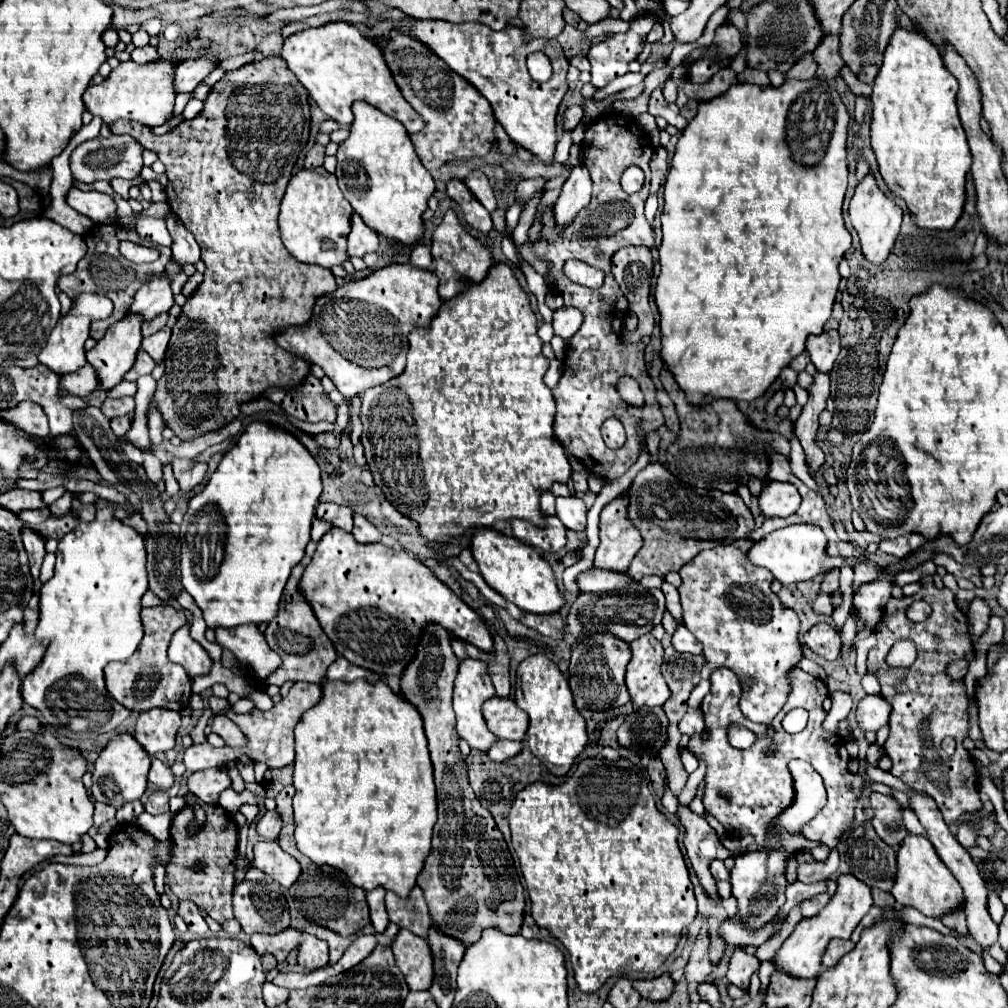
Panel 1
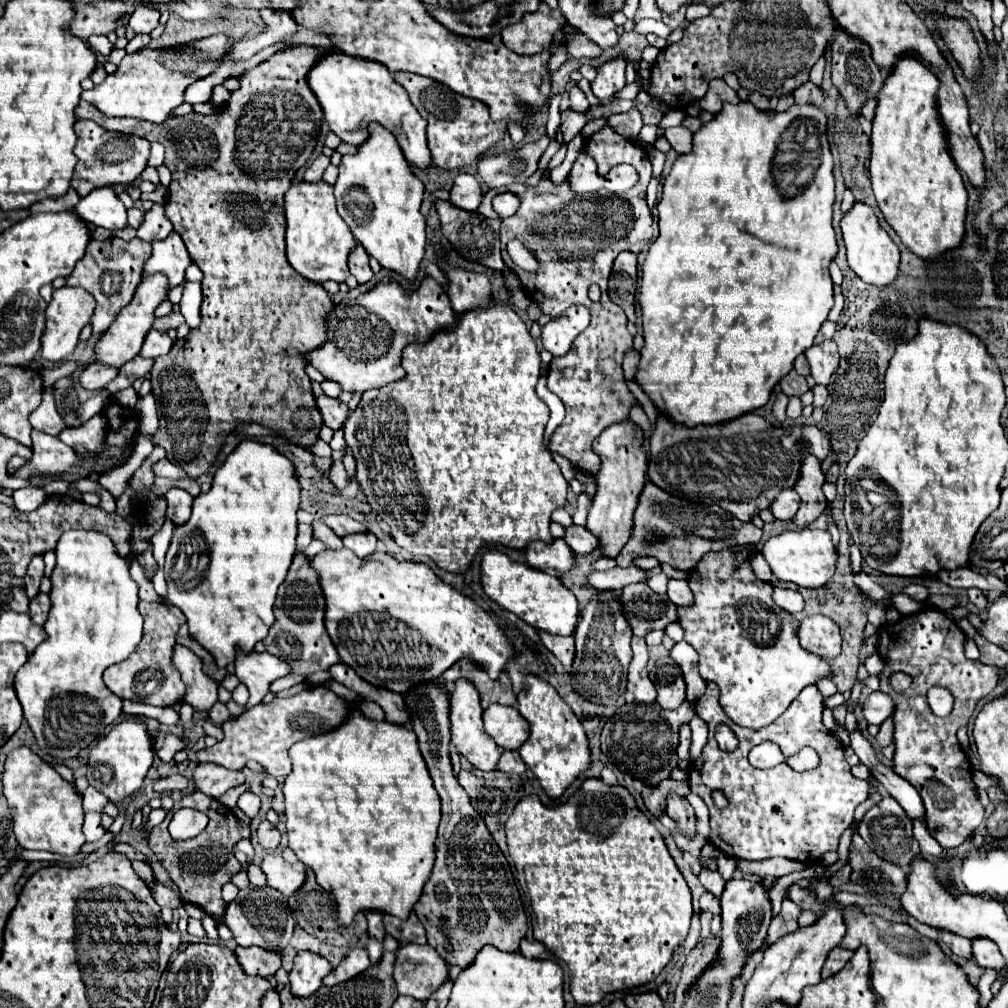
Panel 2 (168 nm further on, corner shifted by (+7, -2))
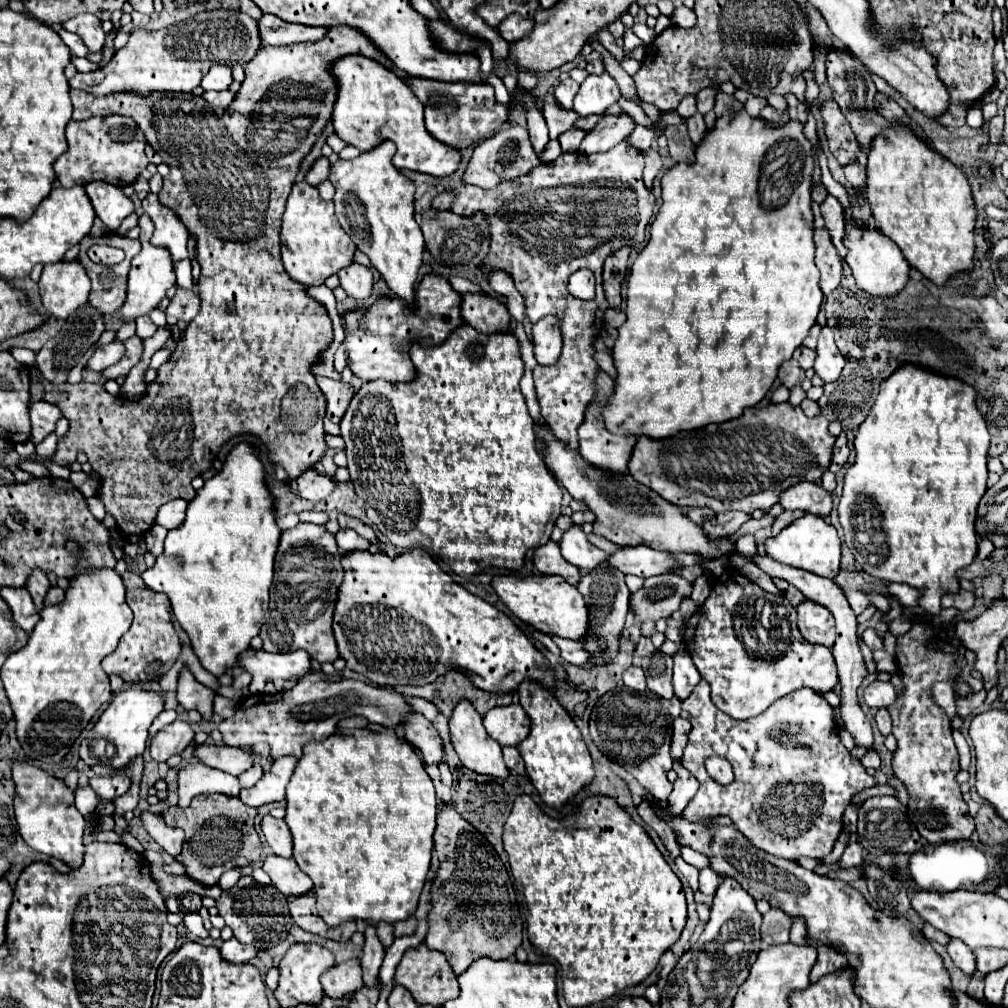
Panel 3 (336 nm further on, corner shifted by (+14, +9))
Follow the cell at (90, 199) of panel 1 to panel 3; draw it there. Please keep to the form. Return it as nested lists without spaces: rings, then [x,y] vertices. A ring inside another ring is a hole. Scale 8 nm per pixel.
[[[90,182],[86,184],[86,192],[96,216],[106,224],[110,232],[116,232],[120,222],[134,212],[132,200],[118,186],[110,186],[108,182]]]

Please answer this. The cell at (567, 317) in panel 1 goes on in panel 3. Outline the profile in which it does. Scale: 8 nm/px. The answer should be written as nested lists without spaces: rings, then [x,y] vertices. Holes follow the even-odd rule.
[[[542,318],[532,328],[534,356],[538,364],[552,366],[556,364],[562,350],[562,336],[558,330],[558,318]]]

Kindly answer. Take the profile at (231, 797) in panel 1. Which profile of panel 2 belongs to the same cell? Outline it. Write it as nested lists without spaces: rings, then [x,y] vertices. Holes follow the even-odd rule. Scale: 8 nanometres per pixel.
[[[247,791],[247,793],[243,793],[241,797],[239,797],[239,803],[237,803],[237,807],[241,809],[241,811],[245,811],[251,819],[257,815],[257,811],[259,811],[259,807],[261,807],[261,801],[259,801],[259,797],[255,795],[255,793],[251,793],[251,791]]]

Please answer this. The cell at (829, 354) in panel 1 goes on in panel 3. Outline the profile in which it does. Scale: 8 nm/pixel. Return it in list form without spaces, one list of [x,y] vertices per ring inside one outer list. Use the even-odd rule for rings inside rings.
[[[828,326],[822,328],[820,336],[818,336],[818,348],[816,348],[818,356],[814,362],[814,370],[816,374],[824,380],[824,382],[836,382],[842,376],[842,368],[844,368],[844,358],[840,354],[840,350],[834,344],[834,334]]]

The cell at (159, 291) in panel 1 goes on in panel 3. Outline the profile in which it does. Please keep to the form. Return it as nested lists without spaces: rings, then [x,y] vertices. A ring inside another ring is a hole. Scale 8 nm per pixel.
[[[152,192],[142,200],[142,208],[154,222],[154,234],[152,234],[150,242],[154,246],[168,248],[174,262],[188,258],[188,250],[186,250],[188,230],[182,224],[182,220],[178,218],[178,214],[170,208],[162,206],[158,202],[158,196]]]

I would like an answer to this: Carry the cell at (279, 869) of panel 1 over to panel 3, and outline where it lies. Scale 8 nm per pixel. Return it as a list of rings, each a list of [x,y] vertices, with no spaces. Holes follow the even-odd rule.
[[[272,854],[264,860],[262,870],[272,878],[274,886],[284,896],[304,896],[314,888],[314,884],[306,874],[302,874],[294,858],[278,858]]]

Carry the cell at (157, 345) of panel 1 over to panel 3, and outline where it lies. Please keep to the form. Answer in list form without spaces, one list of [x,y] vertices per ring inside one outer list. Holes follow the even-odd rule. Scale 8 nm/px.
[[[138,316],[138,318],[136,318],[136,326],[138,326],[136,334],[138,334],[142,340],[154,336],[154,332],[158,330],[158,326],[150,320],[150,316]]]

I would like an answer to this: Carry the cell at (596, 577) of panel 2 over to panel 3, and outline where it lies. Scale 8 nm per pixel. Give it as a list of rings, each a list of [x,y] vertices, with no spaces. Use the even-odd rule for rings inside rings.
[[[646,546],[618,550],[610,558],[610,566],[620,568],[624,574],[634,574],[640,578],[670,574],[680,568],[672,556],[662,554],[658,550],[650,550]]]

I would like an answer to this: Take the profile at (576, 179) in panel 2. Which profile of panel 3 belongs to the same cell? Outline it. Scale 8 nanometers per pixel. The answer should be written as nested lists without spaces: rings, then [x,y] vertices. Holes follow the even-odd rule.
[[[626,112],[620,116],[602,118],[596,124],[596,128],[584,136],[580,152],[584,152],[584,154],[608,152],[610,148],[618,146],[620,142],[628,142],[634,128],[636,128],[636,122]]]

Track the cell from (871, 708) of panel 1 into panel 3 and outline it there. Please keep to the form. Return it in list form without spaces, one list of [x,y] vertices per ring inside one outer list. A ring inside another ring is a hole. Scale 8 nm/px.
[[[872,682],[866,690],[864,690],[864,702],[870,708],[886,708],[896,700],[896,690],[892,686],[892,682]]]

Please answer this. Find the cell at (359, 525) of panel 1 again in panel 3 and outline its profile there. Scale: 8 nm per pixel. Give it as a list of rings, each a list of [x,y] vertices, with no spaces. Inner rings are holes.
[[[340,530],[336,534],[338,546],[342,552],[354,552],[354,550],[368,550],[370,542],[364,540],[362,536],[358,536],[354,530]]]

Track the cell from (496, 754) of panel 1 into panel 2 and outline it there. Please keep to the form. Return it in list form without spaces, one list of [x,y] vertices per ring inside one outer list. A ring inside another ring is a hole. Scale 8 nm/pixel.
[[[503,751],[497,761],[497,769],[505,771],[505,773],[523,773],[527,769],[527,765],[521,761],[517,751]]]

